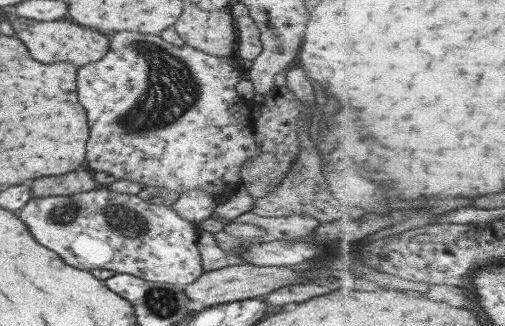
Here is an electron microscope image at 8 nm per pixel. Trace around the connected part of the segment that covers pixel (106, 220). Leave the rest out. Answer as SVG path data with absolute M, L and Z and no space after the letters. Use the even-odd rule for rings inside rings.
M105 186L69 196L31 196L17 216L27 224L35 242L52 250L65 264L86 270L101 268L114 273L129 274L147 282L165 282L184 286L202 273L199 252L195 247L199 229L179 218L171 206L145 203L136 195L108 191Z

